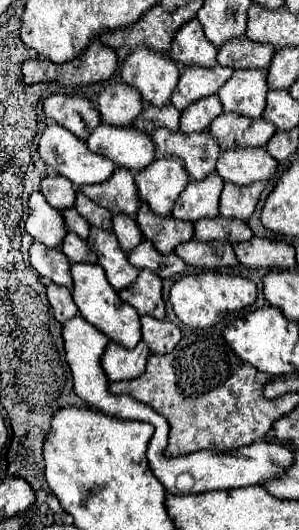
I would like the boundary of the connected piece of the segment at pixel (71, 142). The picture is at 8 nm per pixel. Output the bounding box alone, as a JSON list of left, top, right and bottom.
[38,124,116,186]

